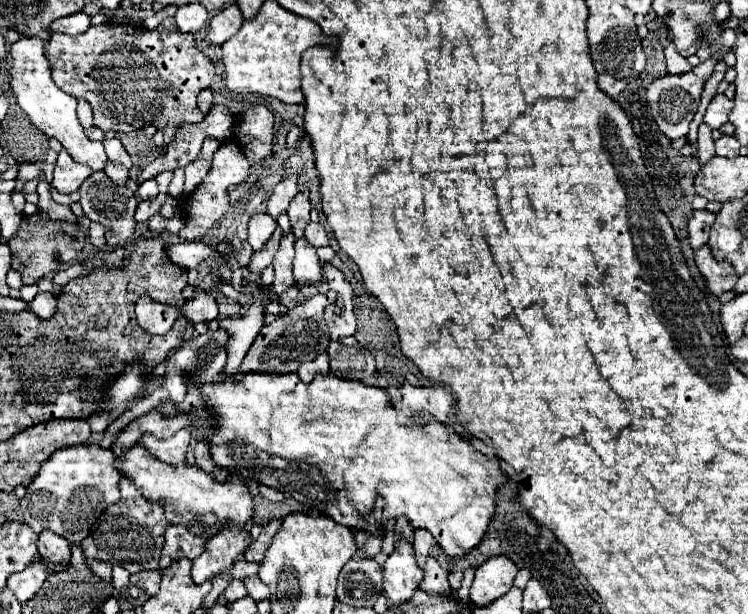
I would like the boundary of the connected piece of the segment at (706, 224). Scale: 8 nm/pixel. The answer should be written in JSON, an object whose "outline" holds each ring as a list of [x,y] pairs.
{"outline":[[[694,211],[694,215],[690,217],[688,239],[690,239],[690,245],[692,245],[694,251],[708,243],[708,235],[710,235],[710,227],[714,223],[714,217],[716,215],[710,213],[710,211]]]}

